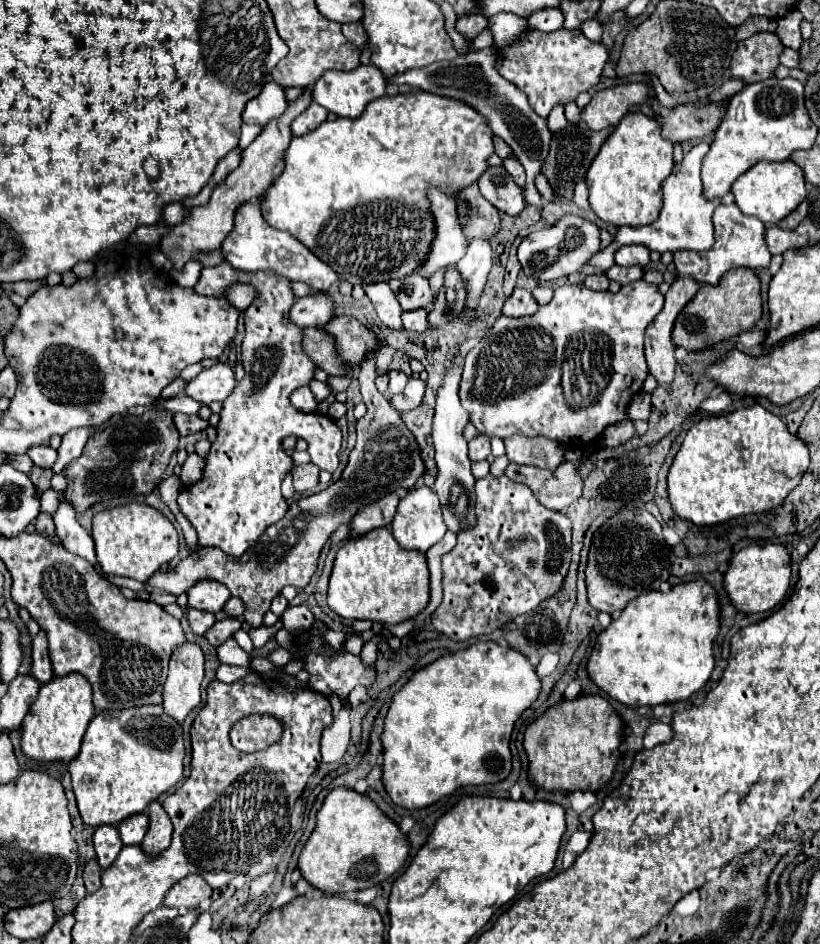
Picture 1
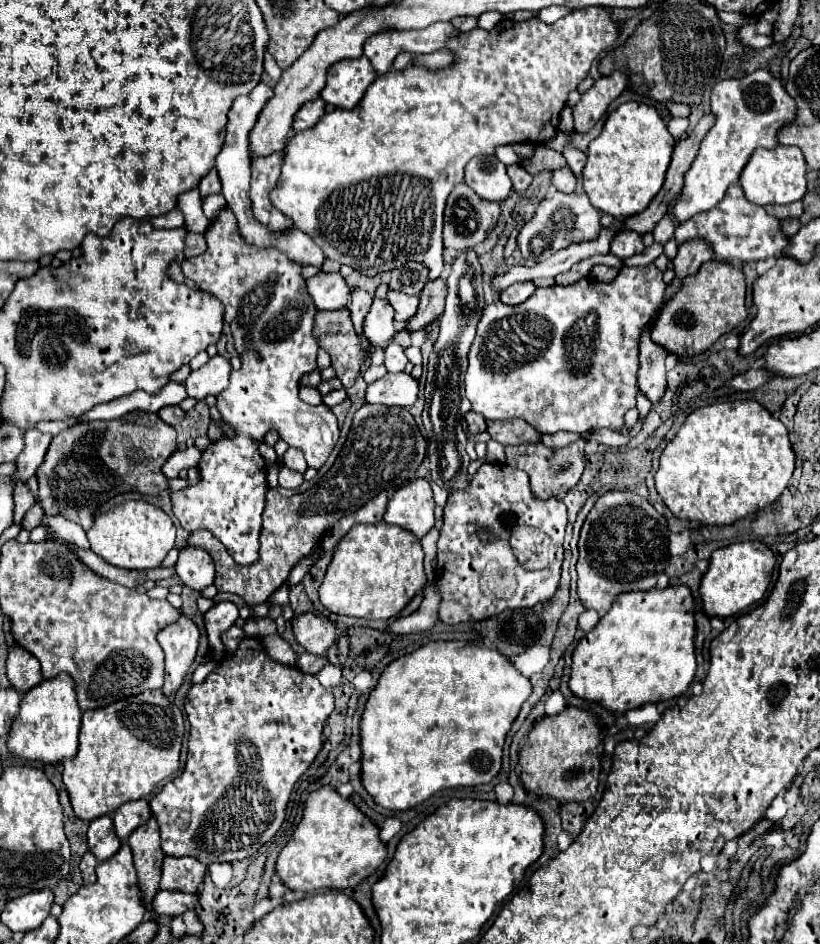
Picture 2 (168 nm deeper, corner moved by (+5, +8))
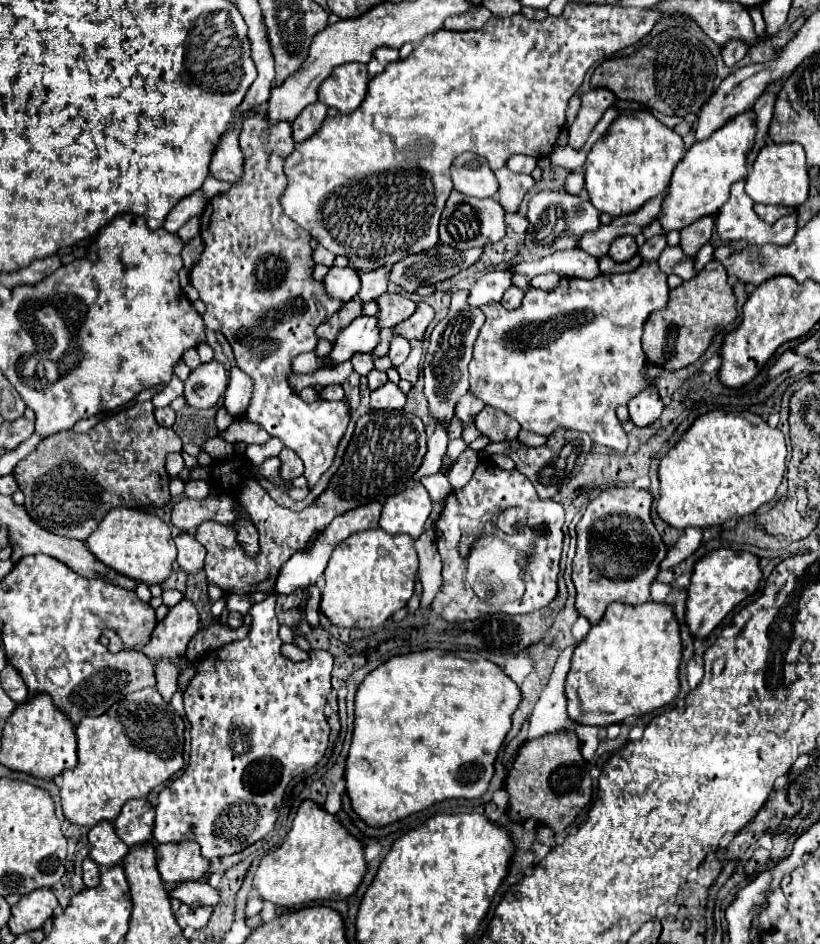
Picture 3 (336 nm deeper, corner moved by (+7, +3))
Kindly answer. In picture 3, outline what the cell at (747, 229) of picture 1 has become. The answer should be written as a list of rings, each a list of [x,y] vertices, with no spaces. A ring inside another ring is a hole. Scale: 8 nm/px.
[[[745,179],[737,181],[737,185],[733,185],[731,189],[731,197],[729,201],[715,213],[715,227],[719,233],[719,239],[723,243],[743,243],[747,247],[755,245],[755,247],[763,247],[767,243],[775,243],[775,245],[789,245],[789,241],[793,239],[795,231],[797,231],[797,213],[781,217],[775,223],[765,223],[759,219],[759,215],[753,211],[753,201],[747,197],[745,193]]]

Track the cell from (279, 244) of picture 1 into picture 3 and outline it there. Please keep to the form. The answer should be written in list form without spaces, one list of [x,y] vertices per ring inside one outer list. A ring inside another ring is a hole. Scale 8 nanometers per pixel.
[[[249,109],[245,113],[239,113],[235,117],[235,121],[231,123],[231,127],[221,135],[217,149],[213,151],[211,163],[209,163],[209,173],[219,179],[219,181],[227,181],[229,185],[237,185],[243,177],[243,151],[239,147],[239,135],[243,129],[243,121],[253,117],[257,113],[257,109]]]

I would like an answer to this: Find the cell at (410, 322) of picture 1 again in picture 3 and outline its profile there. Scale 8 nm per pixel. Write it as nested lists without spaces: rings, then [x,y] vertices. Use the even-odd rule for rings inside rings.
[[[383,293],[381,297],[377,297],[377,305],[377,319],[381,327],[395,327],[415,313],[415,303],[401,293]]]

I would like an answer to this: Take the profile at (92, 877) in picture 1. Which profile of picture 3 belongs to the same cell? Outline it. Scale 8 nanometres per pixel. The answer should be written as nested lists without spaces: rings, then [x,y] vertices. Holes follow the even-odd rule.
[[[89,857],[83,861],[83,881],[85,881],[85,887],[99,885],[99,867]]]

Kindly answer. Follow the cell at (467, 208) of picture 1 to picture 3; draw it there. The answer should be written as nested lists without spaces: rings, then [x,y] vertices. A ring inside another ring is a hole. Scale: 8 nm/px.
[[[453,191],[447,199],[445,211],[439,223],[439,237],[443,245],[451,245],[457,251],[467,251],[473,247],[485,247],[487,243],[497,243],[505,237],[505,211],[495,199],[477,199],[465,197],[463,193]]]

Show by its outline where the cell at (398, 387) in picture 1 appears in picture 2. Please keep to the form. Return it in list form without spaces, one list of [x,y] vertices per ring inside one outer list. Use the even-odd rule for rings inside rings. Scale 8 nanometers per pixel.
[[[391,342],[387,348],[385,348],[385,368],[389,372],[403,372],[407,364],[407,356],[405,356],[405,350],[403,346]]]

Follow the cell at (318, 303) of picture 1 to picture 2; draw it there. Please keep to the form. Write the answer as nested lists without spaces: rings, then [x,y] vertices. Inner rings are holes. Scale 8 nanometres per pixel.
[[[319,272],[307,280],[307,290],[317,310],[339,310],[351,300],[351,290],[339,272]]]

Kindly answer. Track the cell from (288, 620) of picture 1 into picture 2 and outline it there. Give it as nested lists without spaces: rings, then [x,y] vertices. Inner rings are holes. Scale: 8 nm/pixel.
[[[301,614],[291,622],[297,642],[311,654],[325,656],[327,648],[337,640],[335,624],[319,614]]]

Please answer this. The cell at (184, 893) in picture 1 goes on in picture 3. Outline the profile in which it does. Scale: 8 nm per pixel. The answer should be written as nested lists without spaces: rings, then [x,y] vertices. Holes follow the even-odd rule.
[[[193,841],[181,845],[157,845],[157,869],[165,885],[175,885],[181,881],[199,881],[207,873],[209,861],[205,861]]]

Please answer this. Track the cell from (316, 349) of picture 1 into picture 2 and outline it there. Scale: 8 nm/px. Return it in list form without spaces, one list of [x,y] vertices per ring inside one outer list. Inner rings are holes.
[[[347,308],[317,312],[313,336],[319,340],[319,346],[329,352],[337,378],[345,388],[351,388],[363,366],[363,346],[351,324],[351,312]]]

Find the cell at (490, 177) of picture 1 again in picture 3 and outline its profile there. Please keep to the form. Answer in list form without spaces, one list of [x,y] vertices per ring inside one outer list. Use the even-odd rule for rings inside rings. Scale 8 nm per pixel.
[[[463,153],[457,157],[457,161],[453,161],[451,177],[455,189],[471,197],[495,197],[499,191],[497,177],[489,163],[473,153]]]

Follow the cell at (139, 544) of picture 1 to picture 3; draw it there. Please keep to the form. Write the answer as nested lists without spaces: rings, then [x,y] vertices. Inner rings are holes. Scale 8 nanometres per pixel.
[[[129,507],[111,509],[85,543],[101,563],[109,565],[125,577],[137,579],[147,585],[163,583],[171,575],[171,565],[177,555],[169,525],[163,523],[157,515]]]

